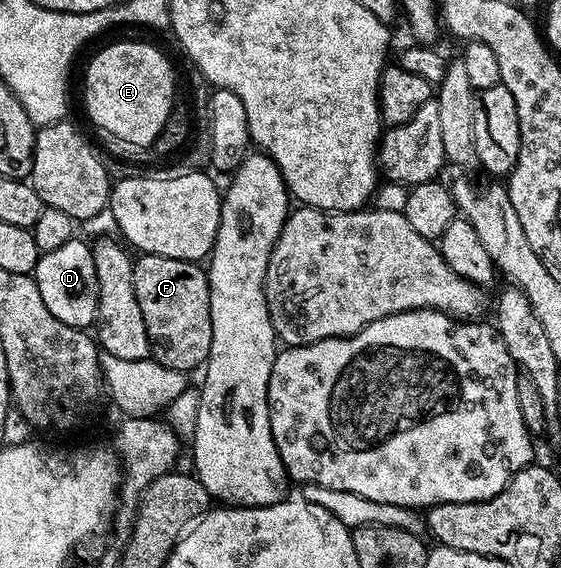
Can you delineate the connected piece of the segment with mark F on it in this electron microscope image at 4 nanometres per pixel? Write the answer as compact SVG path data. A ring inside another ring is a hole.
M140 253L133 262L133 288L151 341L151 357L165 368L191 372L209 356L213 324L209 316L209 284L199 262Z

